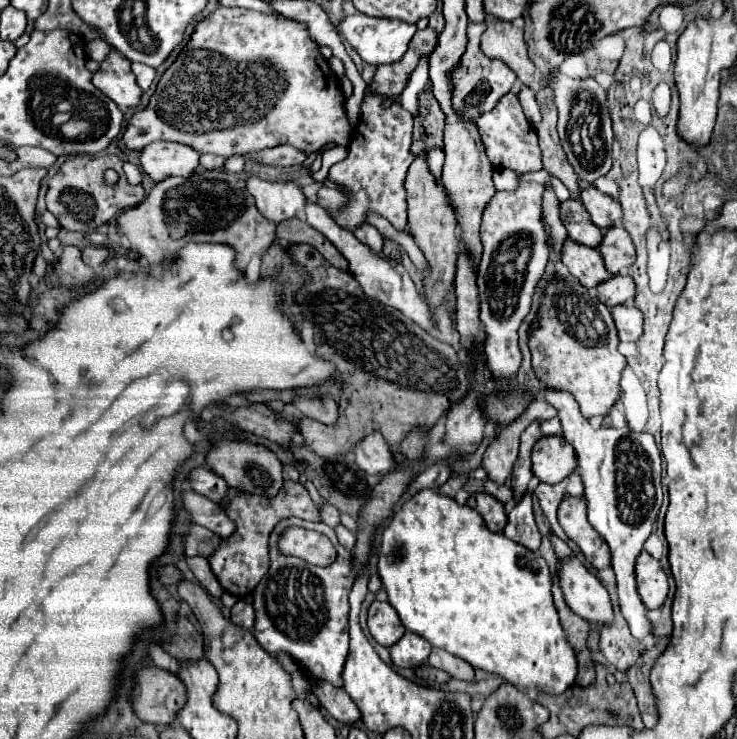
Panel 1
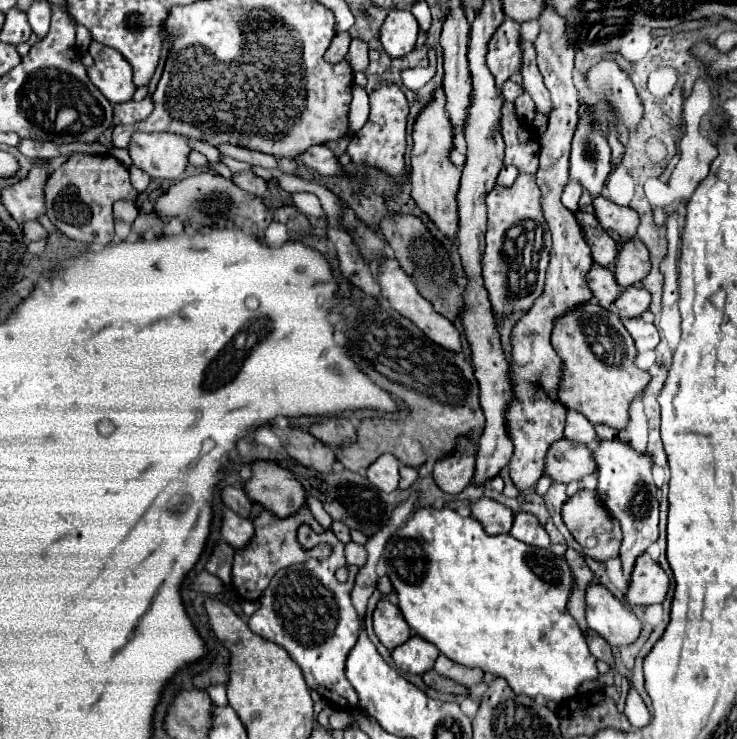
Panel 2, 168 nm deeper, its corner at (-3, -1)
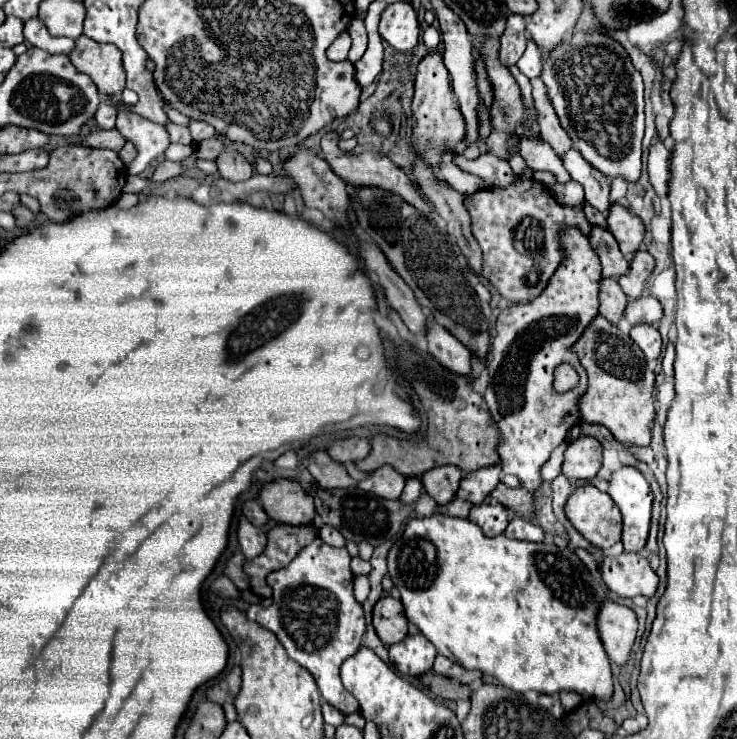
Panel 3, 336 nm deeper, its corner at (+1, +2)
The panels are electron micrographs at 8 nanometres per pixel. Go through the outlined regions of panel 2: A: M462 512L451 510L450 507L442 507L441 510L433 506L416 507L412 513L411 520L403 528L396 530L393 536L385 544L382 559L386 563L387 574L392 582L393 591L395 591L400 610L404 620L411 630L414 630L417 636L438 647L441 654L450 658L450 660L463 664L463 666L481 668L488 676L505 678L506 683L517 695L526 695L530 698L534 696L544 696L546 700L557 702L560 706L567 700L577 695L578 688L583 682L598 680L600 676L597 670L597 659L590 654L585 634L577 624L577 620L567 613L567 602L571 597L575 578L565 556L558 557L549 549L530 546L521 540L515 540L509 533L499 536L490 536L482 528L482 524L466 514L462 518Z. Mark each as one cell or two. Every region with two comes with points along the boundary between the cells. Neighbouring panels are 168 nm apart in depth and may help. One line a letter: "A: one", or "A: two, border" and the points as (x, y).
A: one

